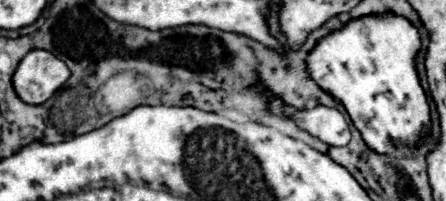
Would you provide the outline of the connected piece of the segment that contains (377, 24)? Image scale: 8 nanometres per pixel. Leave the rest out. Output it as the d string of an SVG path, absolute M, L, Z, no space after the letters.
M364 16L348 22L342 30L336 30L322 38L316 48L308 54L310 78L340 100L350 114L354 126L360 130L368 148L378 154L392 154L398 144L406 144L420 136L422 130L430 128L430 106L420 86L414 58L420 50L420 32L402 16Z

